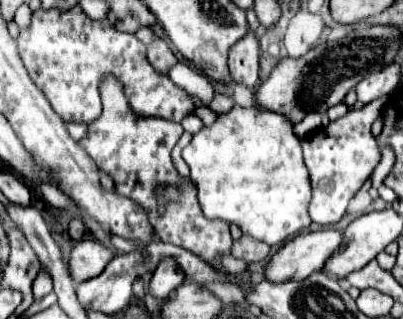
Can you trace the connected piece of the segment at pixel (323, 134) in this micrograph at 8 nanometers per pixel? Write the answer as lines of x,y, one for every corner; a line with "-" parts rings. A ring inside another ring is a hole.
387,96
369,102
363,110
349,110
343,118
329,122
327,128
321,128
313,136
305,136
303,156
305,164
311,174
311,186
313,186
313,200
309,204
309,214
313,222
317,224
337,224
345,210
349,200
355,196
355,192
365,184
365,180
371,176
373,168
381,160
381,150
371,134
373,120
379,118
381,108
385,106

